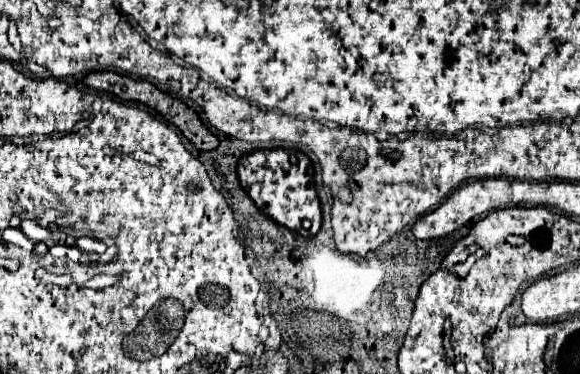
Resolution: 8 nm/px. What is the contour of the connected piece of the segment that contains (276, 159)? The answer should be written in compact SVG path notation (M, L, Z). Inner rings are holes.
M259 149L239 159L237 175L245 193L275 223L291 231L301 231L303 221L309 221L309 225L313 225L309 227L309 237L313 237L319 231L321 203L315 191L313 163L305 153L295 149Z

